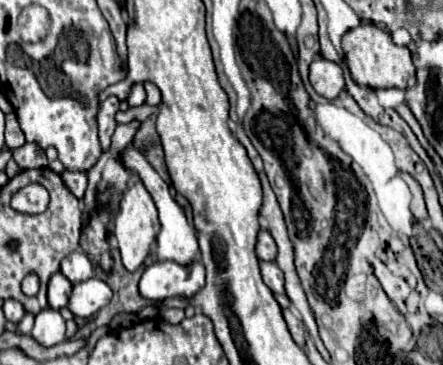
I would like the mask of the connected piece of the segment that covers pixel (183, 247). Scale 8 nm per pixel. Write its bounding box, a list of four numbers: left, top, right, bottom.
[122,146,198,266]

